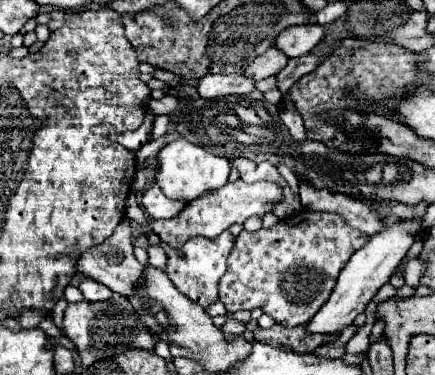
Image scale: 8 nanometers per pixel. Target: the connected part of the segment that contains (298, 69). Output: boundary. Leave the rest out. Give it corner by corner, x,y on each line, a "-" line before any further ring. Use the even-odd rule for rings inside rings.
307,54
307,56
301,56
301,58
291,58
287,62
287,66
275,76
277,78
277,90
281,94
287,94
291,90
291,86
303,76
303,74
309,74
313,72
317,66
319,66
319,56
315,54

